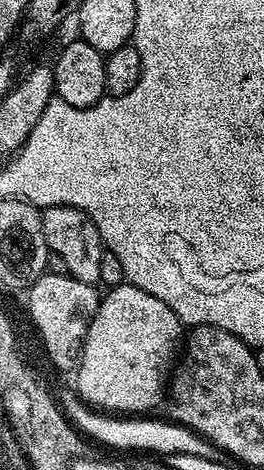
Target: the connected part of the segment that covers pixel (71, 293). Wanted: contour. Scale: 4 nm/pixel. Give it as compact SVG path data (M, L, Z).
M45 272L29 286L24 301L33 306L34 318L42 327L44 348L51 367L73 371L82 359L82 345L88 336L92 316L96 316L100 294L94 286L76 280L70 274L54 275Z

